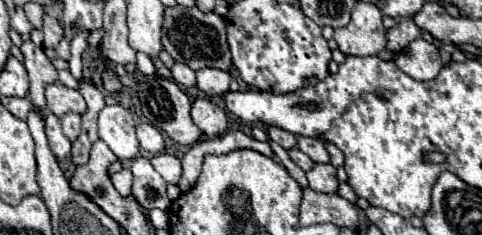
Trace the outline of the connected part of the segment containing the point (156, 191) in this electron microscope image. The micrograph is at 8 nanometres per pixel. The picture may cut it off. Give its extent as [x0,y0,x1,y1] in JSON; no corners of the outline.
[131,158,169,210]

